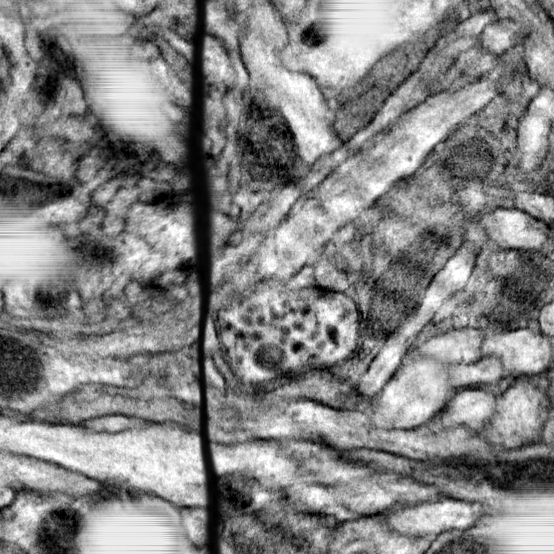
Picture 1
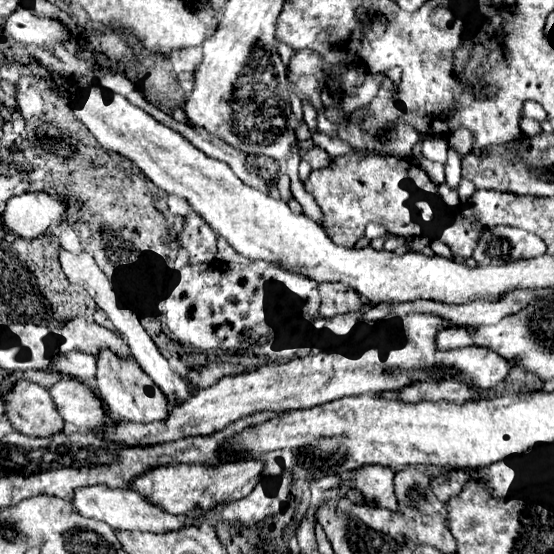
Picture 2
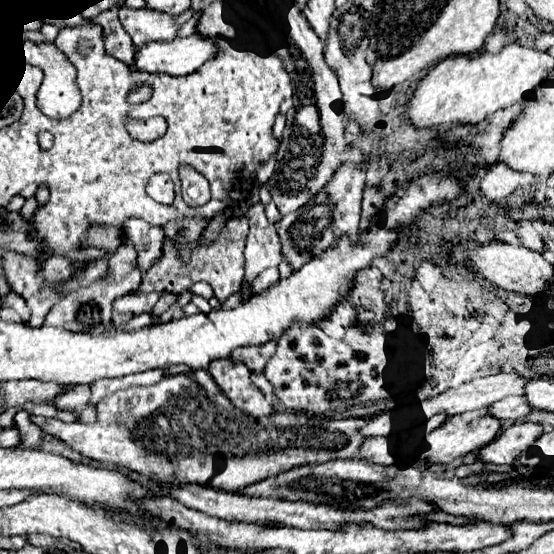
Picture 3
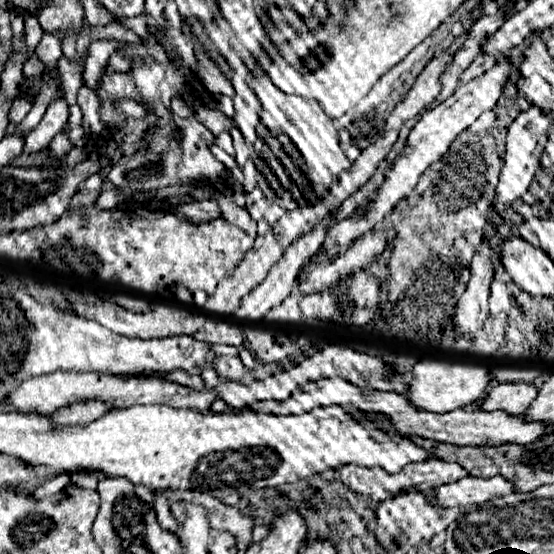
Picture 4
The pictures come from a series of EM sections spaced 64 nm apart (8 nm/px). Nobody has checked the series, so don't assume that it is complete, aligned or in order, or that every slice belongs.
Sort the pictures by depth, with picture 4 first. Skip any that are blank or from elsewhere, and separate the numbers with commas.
4, 1, 2, 3

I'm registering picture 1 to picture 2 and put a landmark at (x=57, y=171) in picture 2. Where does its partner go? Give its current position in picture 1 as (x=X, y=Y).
(x=469, y=188)

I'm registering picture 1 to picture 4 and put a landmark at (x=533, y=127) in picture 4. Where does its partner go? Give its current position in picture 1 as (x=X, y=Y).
(x=544, y=114)

